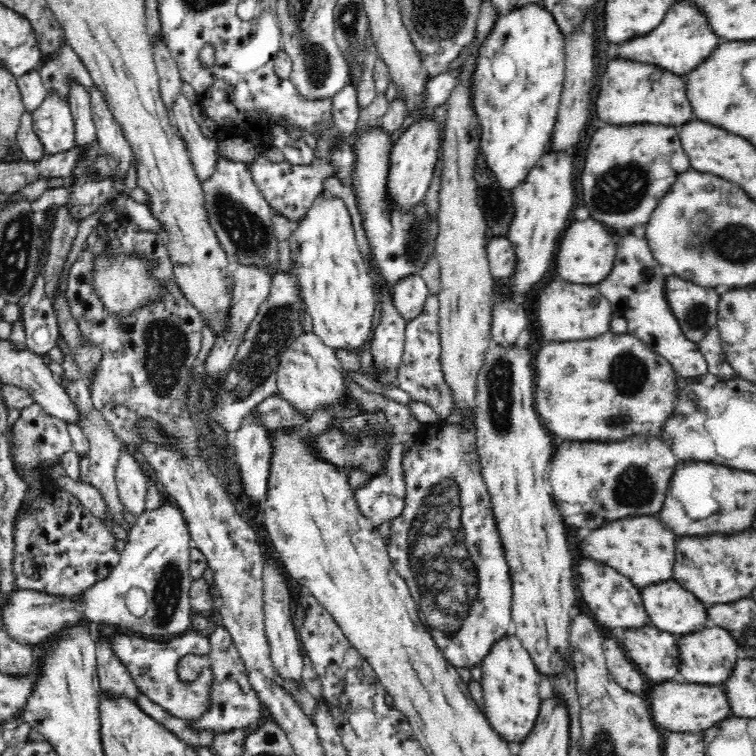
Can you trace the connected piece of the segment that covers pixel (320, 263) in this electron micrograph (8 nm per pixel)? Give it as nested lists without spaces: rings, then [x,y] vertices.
[[[320,193],[296,222],[290,238],[298,244],[292,269],[304,308],[312,317],[313,332],[333,349],[362,348],[370,338],[376,309],[374,282],[356,243],[348,206],[334,194]]]

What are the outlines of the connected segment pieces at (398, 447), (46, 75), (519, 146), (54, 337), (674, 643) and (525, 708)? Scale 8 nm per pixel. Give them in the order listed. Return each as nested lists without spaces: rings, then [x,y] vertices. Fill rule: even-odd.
[[[395,440],[384,474],[372,477],[361,487],[353,489],[355,506],[374,527],[390,522],[404,508],[407,492],[402,456],[404,446]]]
[[[68,47],[63,49],[63,55],[59,55],[59,60],[51,60],[50,57],[47,57],[38,71],[46,90],[54,89],[62,94],[62,97],[67,97],[67,84],[72,79],[86,85],[88,90],[89,86],[94,84],[84,61],[74,52],[71,52]]]
[[[529,2],[502,14],[482,44],[474,68],[474,107],[482,125],[480,153],[504,188],[514,188],[546,151],[556,124],[566,69],[565,36],[554,15],[540,3]]]
[[[44,268],[40,276],[35,276],[28,300],[22,306],[26,346],[38,355],[43,355],[56,347],[56,342],[61,336],[56,310],[54,310],[53,302],[46,296],[43,286]]]
[[[652,626],[642,630],[628,630],[624,648],[628,656],[638,664],[642,674],[646,674],[650,680],[668,682],[678,676],[680,650],[678,638],[674,634],[666,634]],[[666,656],[672,658],[672,664],[664,662]]]
[[[513,632],[497,640],[480,665],[483,691],[483,713],[490,727],[506,742],[520,744],[532,733],[540,712],[539,683],[541,672],[533,662],[530,653],[522,646]]]

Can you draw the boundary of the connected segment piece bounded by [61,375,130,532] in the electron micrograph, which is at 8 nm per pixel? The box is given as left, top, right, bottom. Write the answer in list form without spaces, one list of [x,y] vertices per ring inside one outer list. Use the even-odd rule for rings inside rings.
[[[61,376],[62,384],[67,390],[69,397],[72,401],[76,401],[76,405],[82,409],[82,424],[80,424],[81,429],[83,430],[86,438],[89,442],[89,474],[87,477],[87,481],[96,486],[100,492],[102,492],[102,497],[104,497],[104,501],[108,503],[108,507],[110,507],[110,511],[112,511],[112,515],[128,529],[130,530],[130,524],[126,522],[126,518],[124,517],[124,506],[119,501],[119,494],[116,488],[115,483],[115,472],[116,472],[116,463],[119,455],[119,448],[124,445],[124,443],[120,440],[118,436],[113,432],[108,422],[102,416],[102,413],[94,408],[92,401],[90,400],[90,393],[87,389],[87,383],[84,379],[76,378],[76,380],[68,380],[66,376]]]

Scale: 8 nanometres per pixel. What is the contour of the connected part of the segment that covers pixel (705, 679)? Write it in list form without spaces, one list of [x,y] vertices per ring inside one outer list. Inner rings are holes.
[[[714,625],[714,628],[704,628],[696,634],[682,636],[680,650],[682,650],[682,670],[680,672],[688,684],[720,684],[730,676],[728,668],[736,666],[740,644],[736,642],[736,638],[729,630]]]

